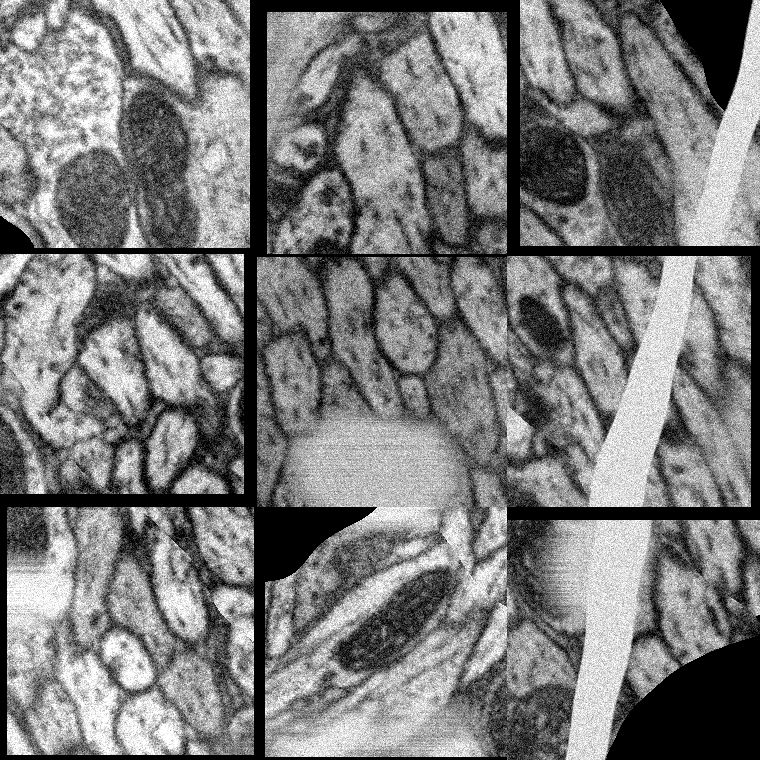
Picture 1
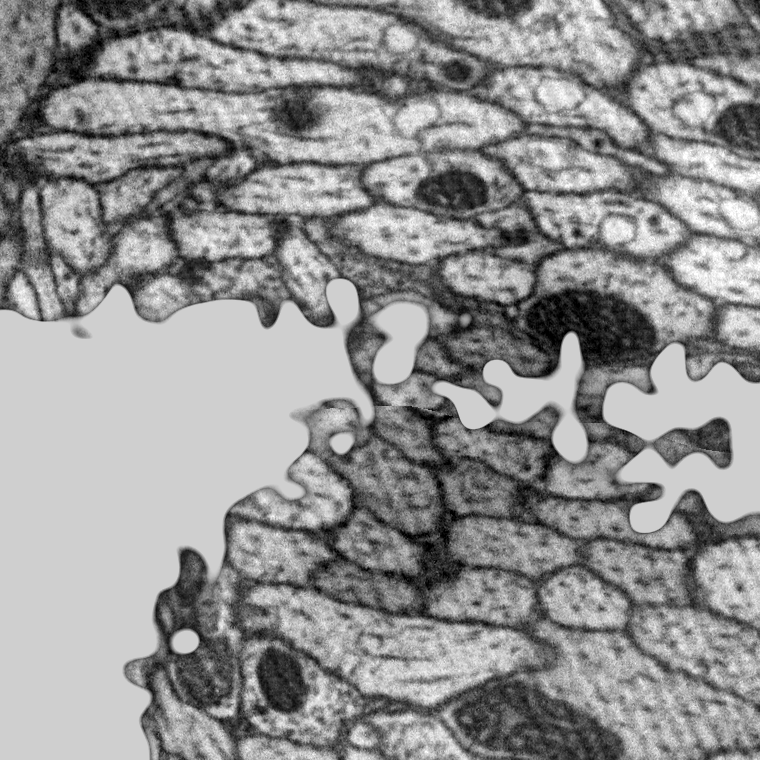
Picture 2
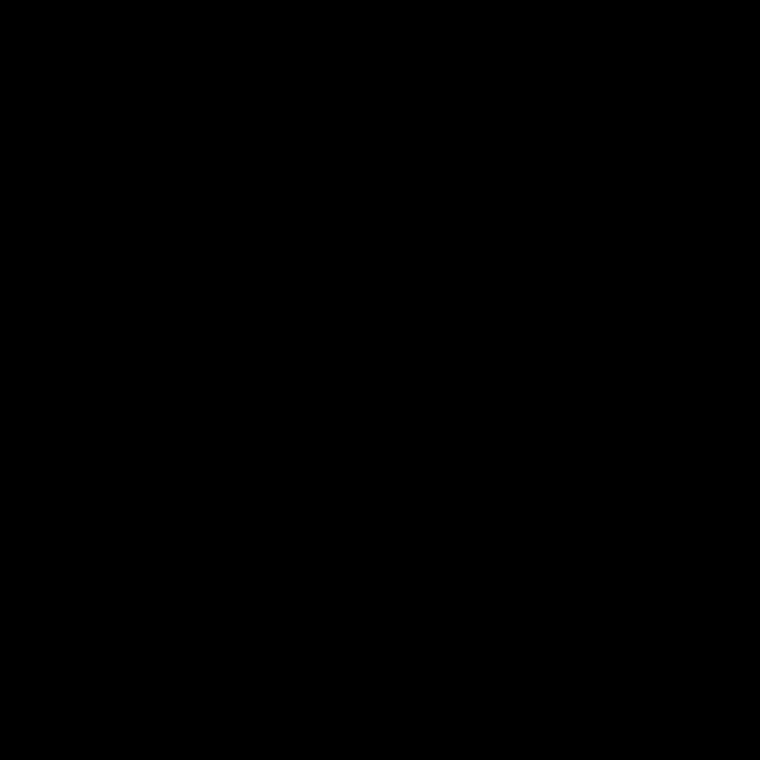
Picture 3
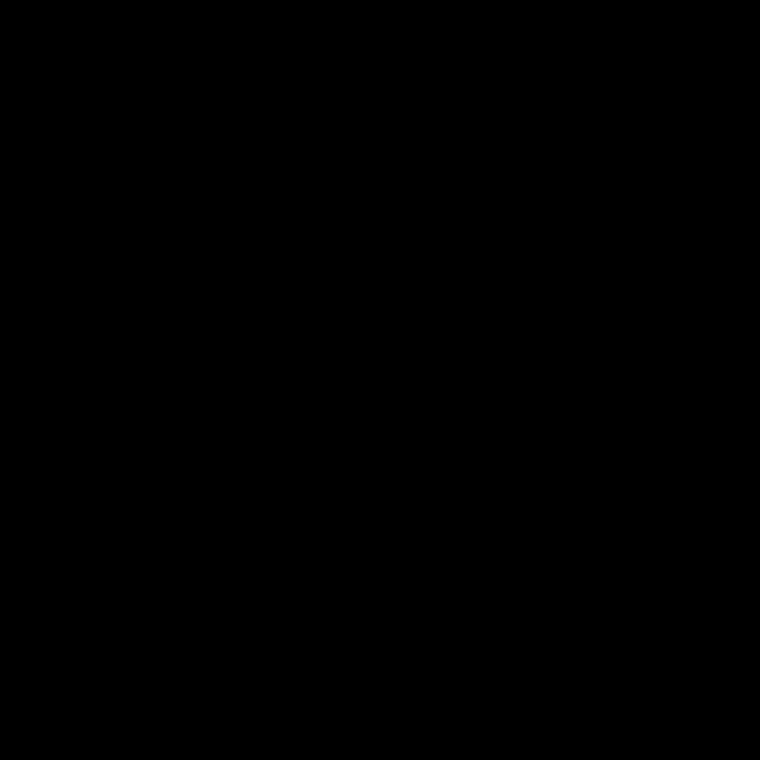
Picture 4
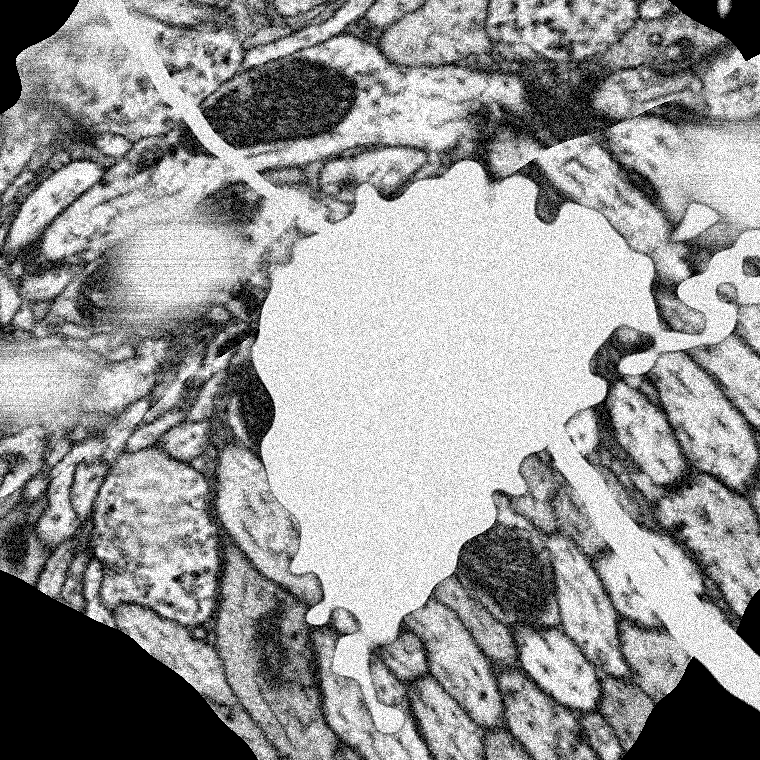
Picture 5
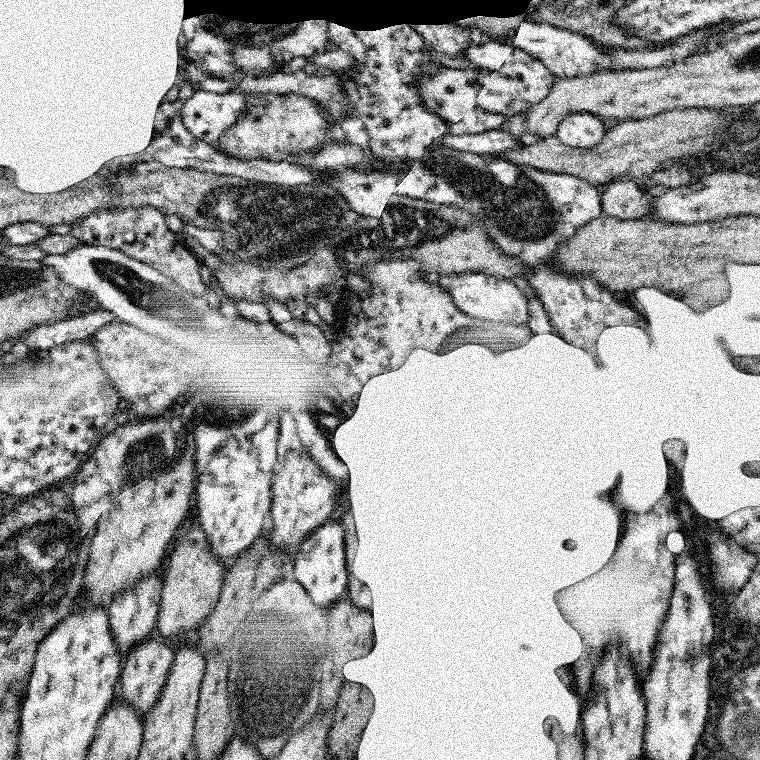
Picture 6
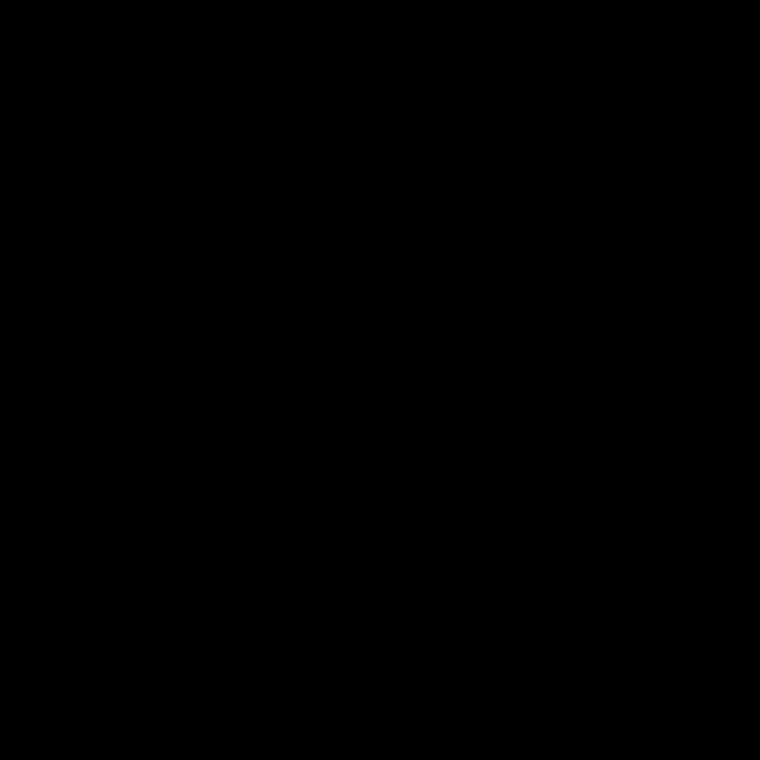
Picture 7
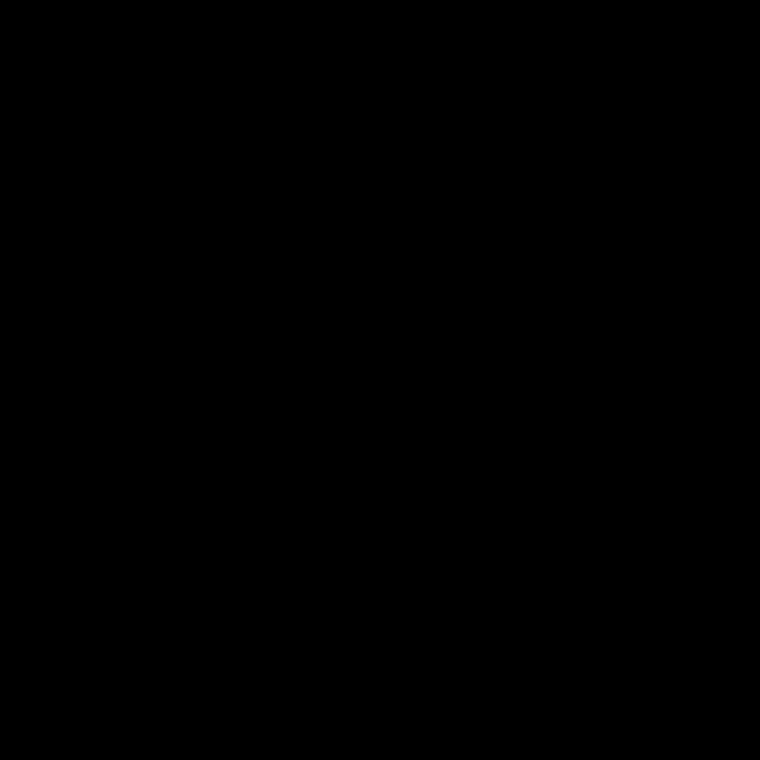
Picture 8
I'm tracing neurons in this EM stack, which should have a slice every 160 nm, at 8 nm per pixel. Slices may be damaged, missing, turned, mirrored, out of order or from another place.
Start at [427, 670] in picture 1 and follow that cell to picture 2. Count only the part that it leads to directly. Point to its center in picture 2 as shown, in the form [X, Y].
[208, 750]

